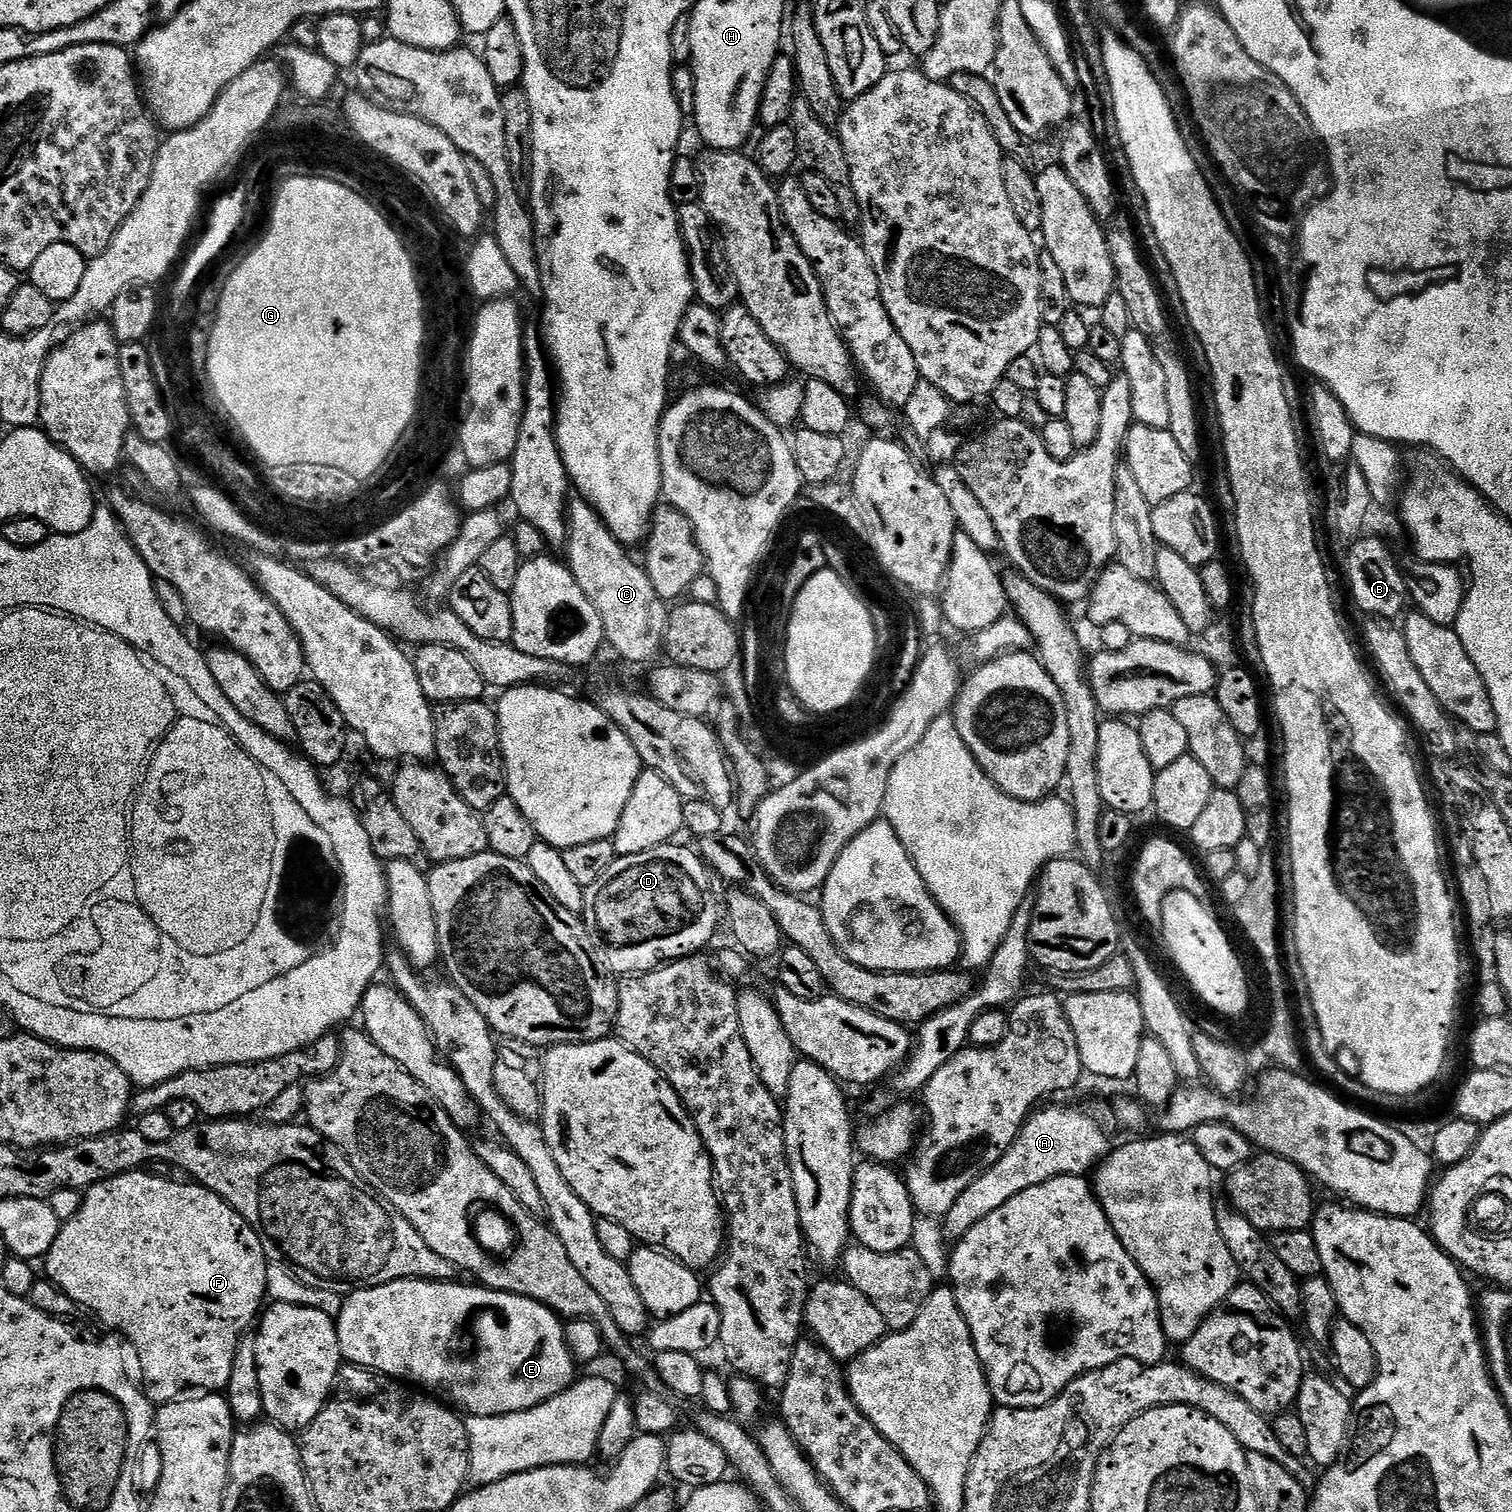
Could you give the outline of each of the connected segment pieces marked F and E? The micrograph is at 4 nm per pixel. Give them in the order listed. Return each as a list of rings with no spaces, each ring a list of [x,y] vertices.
[[[148,1170],[127,1172],[110,1178],[106,1182],[98,1182],[87,1189],[78,1214],[74,1214],[74,1218],[61,1223],[60,1233],[58,1238],[54,1238],[54,1246],[50,1246],[46,1263],[48,1263],[47,1279],[57,1284],[81,1309],[89,1308],[108,1327],[108,1330],[115,1330],[138,1350],[140,1359],[138,1372],[139,1375],[144,1375],[142,1387],[149,1400],[156,1406],[181,1399],[193,1390],[216,1394],[227,1389],[230,1382],[230,1370],[234,1370],[234,1358],[240,1340],[251,1329],[248,1327],[251,1324],[253,1327],[257,1323],[262,1312],[262,1305],[268,1295],[267,1270],[270,1261],[256,1231],[221,1196],[202,1187],[201,1184],[167,1180],[161,1176],[152,1175]]]
[[[395,1280],[382,1286],[355,1289],[351,1293],[352,1297],[349,1298],[348,1296],[343,1301],[343,1308],[336,1320],[336,1333],[340,1343],[341,1357],[349,1364],[379,1372],[382,1376],[391,1376],[401,1382],[413,1380],[413,1382],[408,1382],[435,1394],[441,1401],[447,1402],[453,1409],[459,1410],[468,1416],[501,1416],[502,1414],[514,1414],[522,1410],[530,1410],[534,1406],[562,1394],[568,1387],[576,1383],[578,1364],[577,1361],[573,1360],[572,1351],[569,1350],[564,1337],[564,1324],[561,1317],[551,1312],[545,1304],[540,1304],[536,1300],[531,1300],[525,1296],[515,1296],[509,1292],[495,1292],[492,1288],[473,1286],[471,1283],[468,1283],[469,1285],[460,1283],[433,1282],[430,1280]]]

